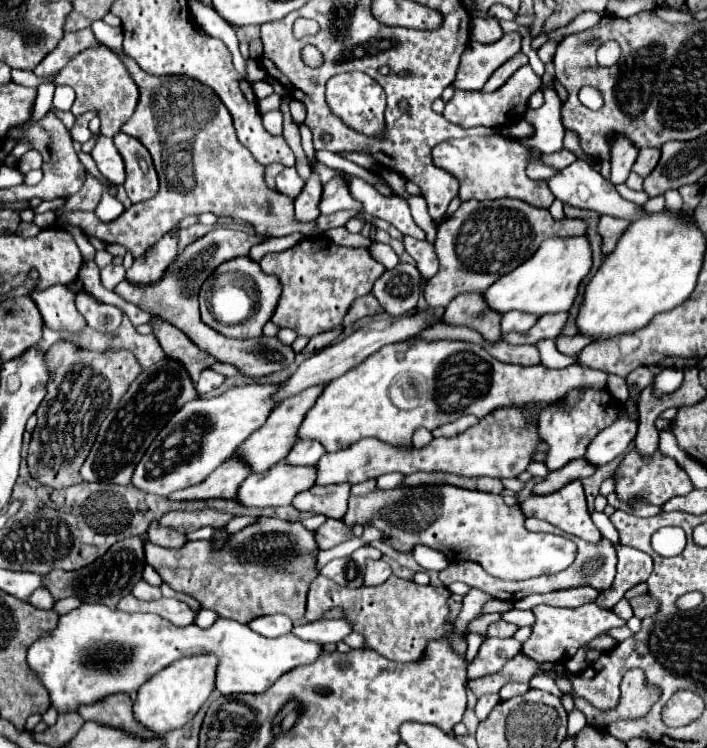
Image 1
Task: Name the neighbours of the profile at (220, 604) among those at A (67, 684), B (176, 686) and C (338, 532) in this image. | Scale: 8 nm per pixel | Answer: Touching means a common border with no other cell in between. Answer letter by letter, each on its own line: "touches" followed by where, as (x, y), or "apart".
A: touches (234, 619)
B: apart
C: touches (316, 541)

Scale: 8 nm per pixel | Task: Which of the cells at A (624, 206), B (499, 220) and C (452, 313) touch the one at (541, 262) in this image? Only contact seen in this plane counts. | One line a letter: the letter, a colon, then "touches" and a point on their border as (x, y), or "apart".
A: apart
B: touches (531, 257)
C: touches (489, 307)

